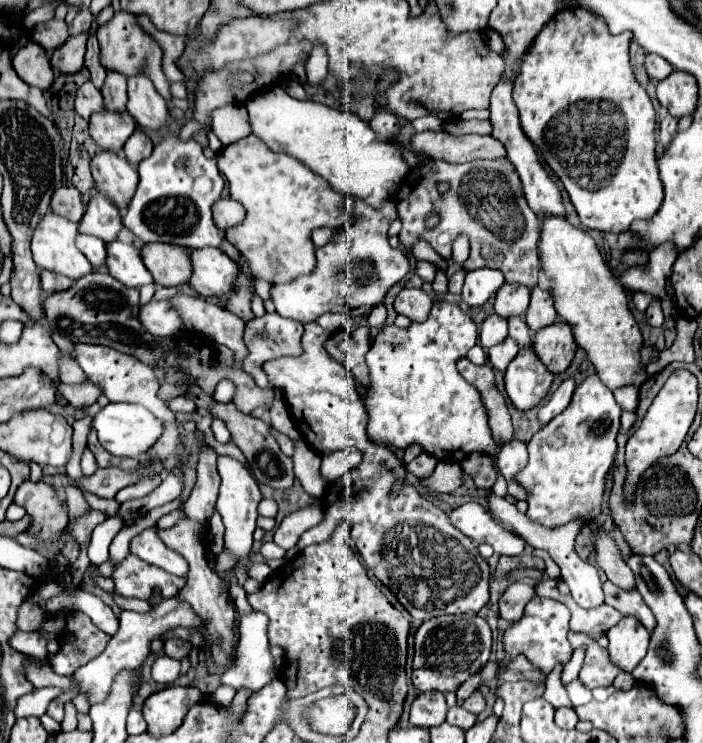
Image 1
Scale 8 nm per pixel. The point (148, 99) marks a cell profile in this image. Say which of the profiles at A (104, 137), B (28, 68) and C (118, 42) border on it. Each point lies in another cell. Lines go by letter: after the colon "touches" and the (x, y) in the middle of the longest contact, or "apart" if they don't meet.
A: touches (131, 116)
B: apart
C: touches (152, 82)

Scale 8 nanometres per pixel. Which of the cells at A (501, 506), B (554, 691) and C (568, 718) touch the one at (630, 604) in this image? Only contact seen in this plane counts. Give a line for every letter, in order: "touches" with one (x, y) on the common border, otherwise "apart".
A: touches (602, 593)
B: apart
C: apart

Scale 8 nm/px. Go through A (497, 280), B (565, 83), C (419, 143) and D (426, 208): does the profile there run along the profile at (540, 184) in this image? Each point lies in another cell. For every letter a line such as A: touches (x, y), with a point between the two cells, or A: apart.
A: apart
B: touches (524, 130)
C: touches (501, 142)
D: touches (522, 188)

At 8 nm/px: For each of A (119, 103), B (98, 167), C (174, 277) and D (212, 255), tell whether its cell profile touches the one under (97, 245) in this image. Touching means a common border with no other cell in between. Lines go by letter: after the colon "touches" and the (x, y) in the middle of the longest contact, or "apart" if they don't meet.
A: apart
B: apart
C: apart
D: apart

